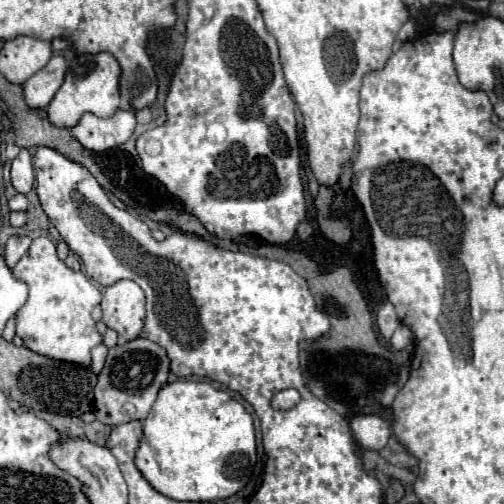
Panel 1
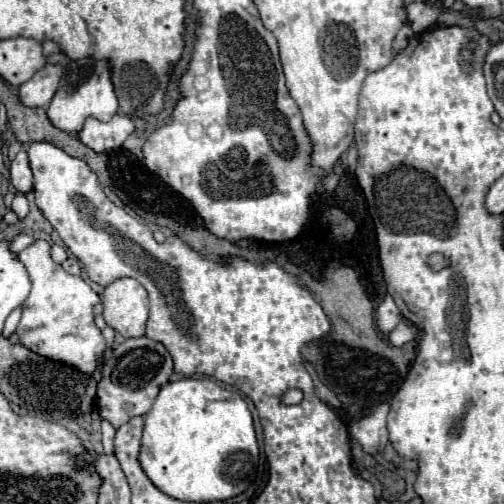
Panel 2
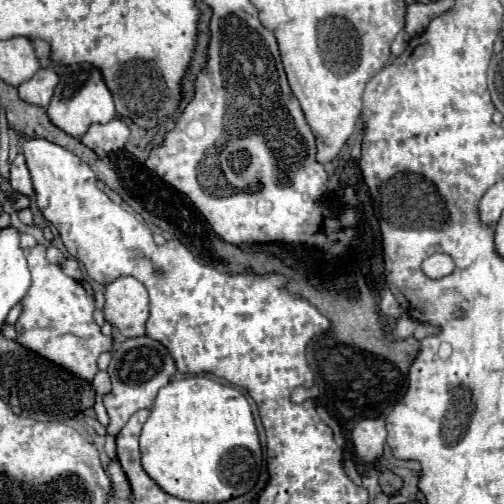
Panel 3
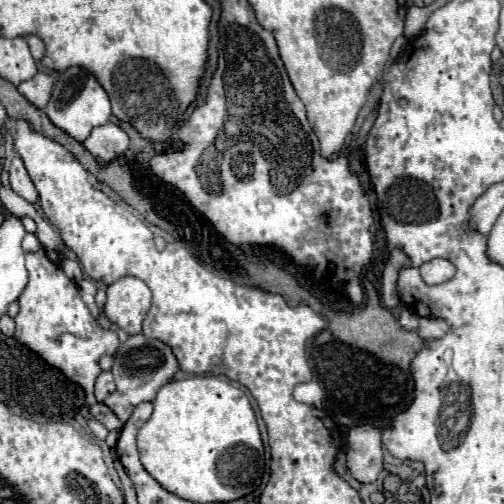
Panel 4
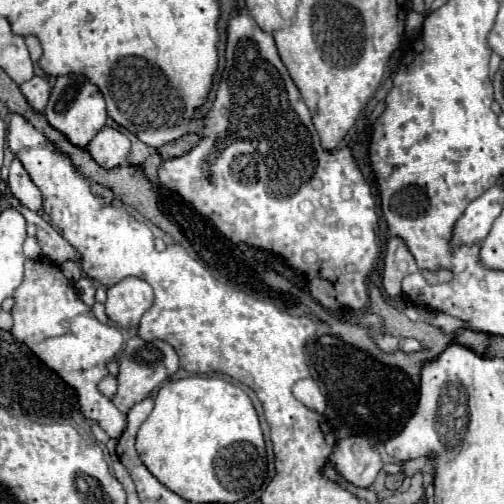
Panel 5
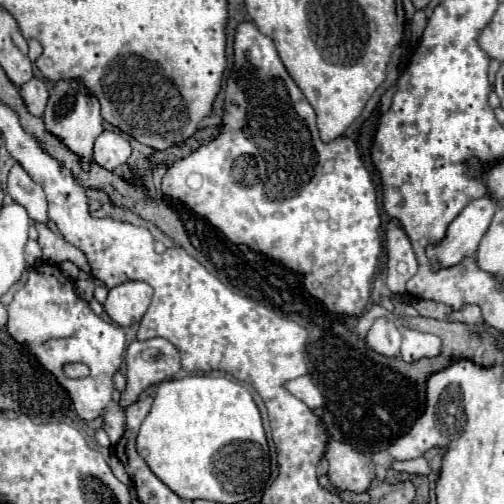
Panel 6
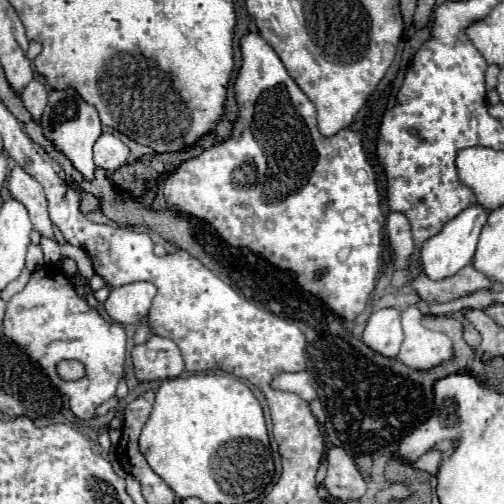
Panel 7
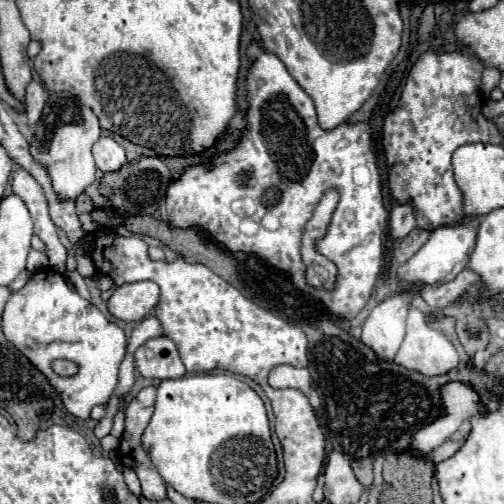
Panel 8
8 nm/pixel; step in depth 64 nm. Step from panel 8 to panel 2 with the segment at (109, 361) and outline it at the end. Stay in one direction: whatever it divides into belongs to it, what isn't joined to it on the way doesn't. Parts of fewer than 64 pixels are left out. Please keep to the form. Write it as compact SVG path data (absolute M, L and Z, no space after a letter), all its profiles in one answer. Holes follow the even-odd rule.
M36 240L24 248L20 260L26 264L32 280L32 290L22 304L22 318L16 328L20 344L44 358L68 364L92 376L98 356L106 350L104 336L94 324L94 306L100 302L100 296L82 276L64 272L64 268L50 258L50 242L46 240Z

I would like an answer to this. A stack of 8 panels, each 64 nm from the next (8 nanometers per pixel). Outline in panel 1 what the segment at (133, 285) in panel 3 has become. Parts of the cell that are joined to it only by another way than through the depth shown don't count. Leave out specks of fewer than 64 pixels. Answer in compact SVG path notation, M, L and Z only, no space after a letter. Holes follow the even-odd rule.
M118 280L108 286L102 298L102 320L122 338L134 340L140 336L146 318L144 290L134 280Z

